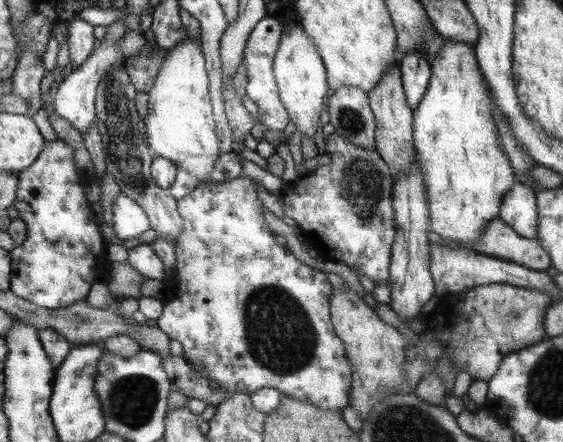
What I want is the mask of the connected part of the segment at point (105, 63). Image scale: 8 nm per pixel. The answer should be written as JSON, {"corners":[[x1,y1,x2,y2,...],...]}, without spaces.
{"corners":[[122,22,111,23,107,31,105,31,105,35,99,39,97,47,95,47,95,51,93,51,93,55,89,55,89,59,87,59,81,67,74,69,65,77,54,96,55,113,64,117,81,136,89,133,93,121,97,119,97,86,100,85,100,81,105,78,105,76,109,75,109,70,113,70,113,64,124,61,118,44,126,29,127,26]]}

